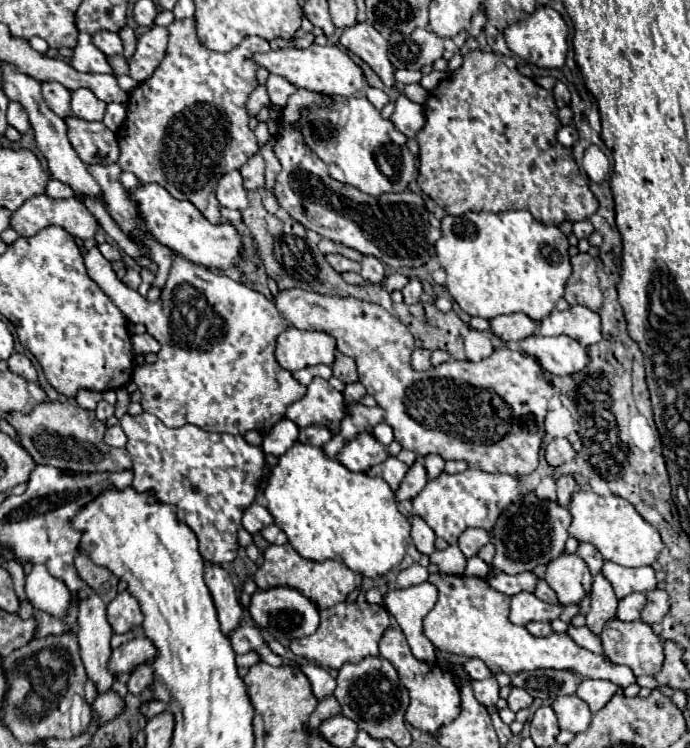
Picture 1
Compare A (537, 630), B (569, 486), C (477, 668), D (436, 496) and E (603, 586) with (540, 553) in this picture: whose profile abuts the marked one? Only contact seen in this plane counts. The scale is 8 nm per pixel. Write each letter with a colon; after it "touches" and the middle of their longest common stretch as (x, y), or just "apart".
A: apart
B: touches (561, 504)
C: apart
D: touches (502, 512)
E: apart

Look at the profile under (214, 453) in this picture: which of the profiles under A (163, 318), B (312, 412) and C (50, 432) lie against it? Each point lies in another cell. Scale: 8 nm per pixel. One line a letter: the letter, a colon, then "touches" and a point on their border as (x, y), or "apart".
A: touches (191, 424)
B: apart
C: touches (130, 457)

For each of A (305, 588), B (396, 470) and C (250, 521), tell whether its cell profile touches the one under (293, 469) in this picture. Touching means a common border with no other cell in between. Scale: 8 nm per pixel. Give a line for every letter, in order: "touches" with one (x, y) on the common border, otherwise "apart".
A: touches (324, 560)
B: touches (383, 480)
C: touches (268, 511)

